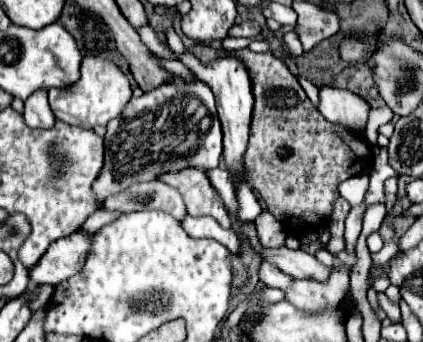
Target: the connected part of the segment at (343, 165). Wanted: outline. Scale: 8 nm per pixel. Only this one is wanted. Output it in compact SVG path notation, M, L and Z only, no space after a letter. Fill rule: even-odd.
M194 43L188 51L204 65L220 57L236 57L246 65L256 101L250 145L244 155L250 183L264 199L266 209L278 221L296 223L302 227L324 225L330 217L334 199L338 197L338 183L366 171L374 163L370 145L352 131L326 121L310 103L298 79L288 71L284 61L272 53L252 53L250 49L224 51L202 43Z

